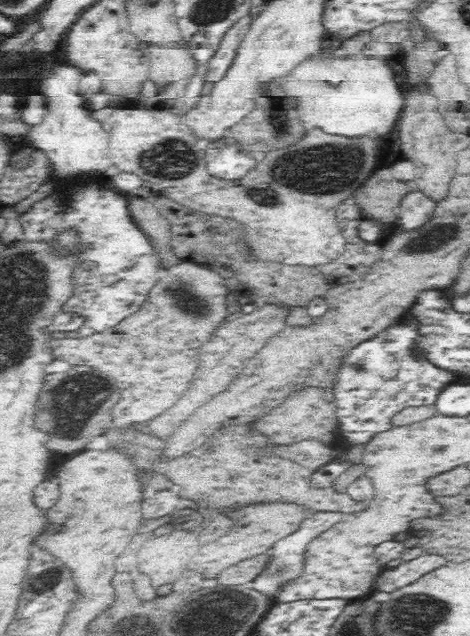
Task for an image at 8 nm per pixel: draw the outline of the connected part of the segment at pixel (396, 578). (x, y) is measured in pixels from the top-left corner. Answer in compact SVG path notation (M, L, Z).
M423 553L413 561L401 563L395 569L387 567L387 571L381 571L381 577L377 577L375 585L372 585L372 592L389 593L389 591L395 591L399 587L405 587L405 585L417 581L422 575L446 565L445 557Z

